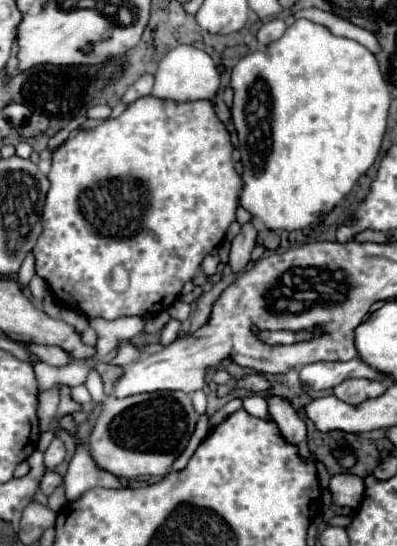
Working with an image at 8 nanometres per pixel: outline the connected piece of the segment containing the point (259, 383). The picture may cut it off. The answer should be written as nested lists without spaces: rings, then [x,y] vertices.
[[[251,374],[249,378],[239,380],[237,386],[247,388],[247,390],[251,390],[251,392],[267,392],[267,390],[269,390],[269,382],[265,380],[265,376],[259,376],[259,374]]]

